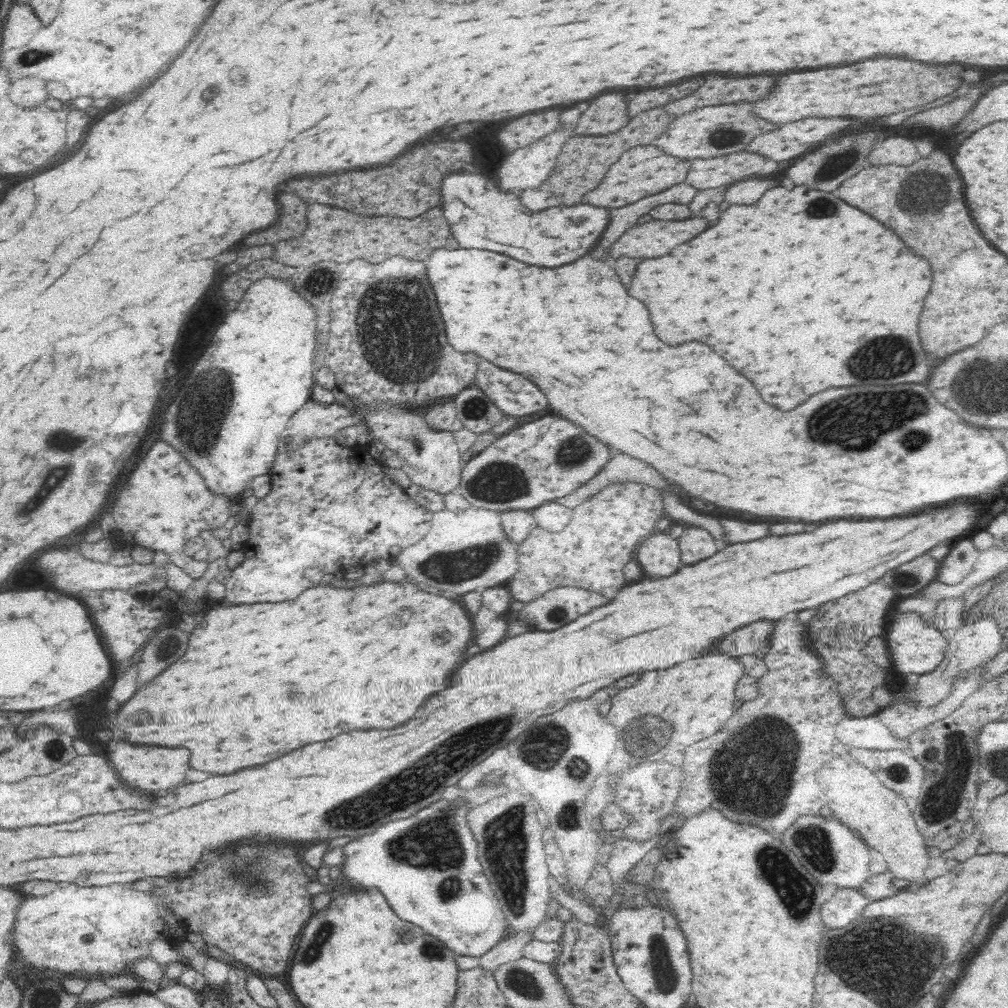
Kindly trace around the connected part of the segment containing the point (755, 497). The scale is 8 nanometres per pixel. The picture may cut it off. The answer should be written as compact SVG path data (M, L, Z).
M435 246L426 260L428 278L432 282L431 286L434 286L434 292L438 296L438 306L446 322L448 340L456 350L476 352L500 368L524 374L528 380L536 382L536 386L546 394L550 408L554 410L550 414L560 414L576 426L584 428L590 436L596 436L607 446L614 446L611 448L612 452L630 454L631 457L640 458L644 462L648 460L648 464L652 464L666 480L678 486L684 486L682 490L686 494L708 500L714 506L722 508L722 512L748 514L756 518L790 518L790 520L804 520L804 522L824 522L824 520L842 520L842 518L890 518L890 516L926 510L926 508L932 508L956 498L964 498L964 496L980 496L980 494L990 496L1006 480L1004 472L998 474L998 468L996 470L992 468L994 460L1002 464L1006 458L1001 439L995 438L995 434L991 433L987 427L980 428L971 420L962 418L960 410L950 408L950 404L947 405L936 396L932 396L932 392L926 386L912 386L910 390L900 392L900 396L894 396L894 392L886 392L888 388L880 388L880 386L874 386L874 392L862 392L866 390L866 386L828 388L810 396L806 402L798 404L796 408L788 412L762 402L762 398L756 392L750 392L742 384L740 380L742 376L738 374L738 370L732 368L728 362L724 362L716 352L712 352L710 346L696 340L682 342L678 346L670 346L662 342L654 334L650 310L640 300L632 298L626 292L626 288L618 280L618 274L614 272L614 266L609 261L587 255L574 263L550 270L550 268L524 264L506 254L502 256L490 250L470 250L460 246L442 249Z

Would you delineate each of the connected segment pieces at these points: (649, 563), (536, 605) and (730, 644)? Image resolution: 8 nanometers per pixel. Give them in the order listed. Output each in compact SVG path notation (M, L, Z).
M665 526L653 532L635 553L647 578L670 577L684 565L679 540L670 536Z
M560 587L525 603L511 618L516 627L550 632L606 604L608 600L596 592L578 587Z
M758 619L745 624L733 630L728 636L720 638L720 650L737 656L755 653L763 645L768 644L777 622L774 619Z

